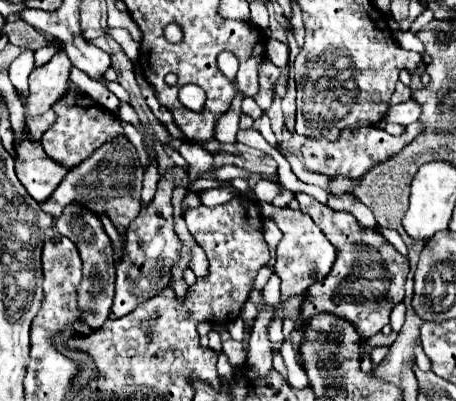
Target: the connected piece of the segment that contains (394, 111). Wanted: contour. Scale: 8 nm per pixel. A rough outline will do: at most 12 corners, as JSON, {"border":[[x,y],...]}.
{"border":[[413,100],[391,106],[387,122],[413,124],[419,106]]}

